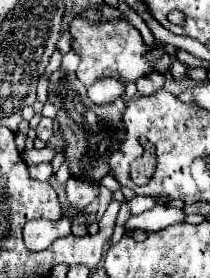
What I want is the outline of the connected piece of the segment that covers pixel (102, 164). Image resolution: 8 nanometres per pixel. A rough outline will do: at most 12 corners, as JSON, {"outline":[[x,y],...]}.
{"outline":[[50,76],[72,176],[100,180],[126,138],[126,104],[96,106],[76,76]]}

